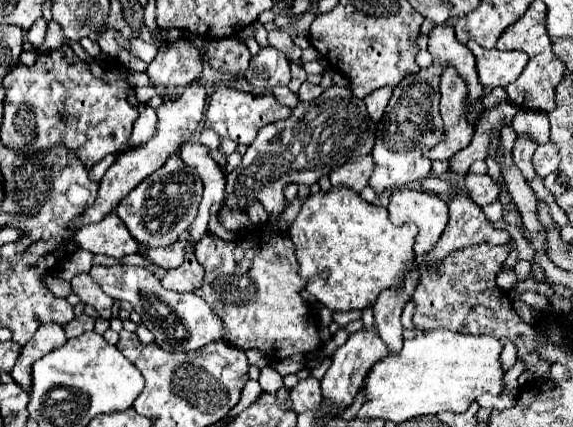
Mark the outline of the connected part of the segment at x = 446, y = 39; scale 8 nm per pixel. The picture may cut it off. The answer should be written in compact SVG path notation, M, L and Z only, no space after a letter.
M435 25L431 29L429 53L433 55L433 63L453 65L463 75L463 79L467 81L467 87L469 87L469 101L467 101L469 107L473 105L473 101L481 99L483 85L479 83L479 77L477 77L475 59L473 59L471 51L455 39L451 25Z

